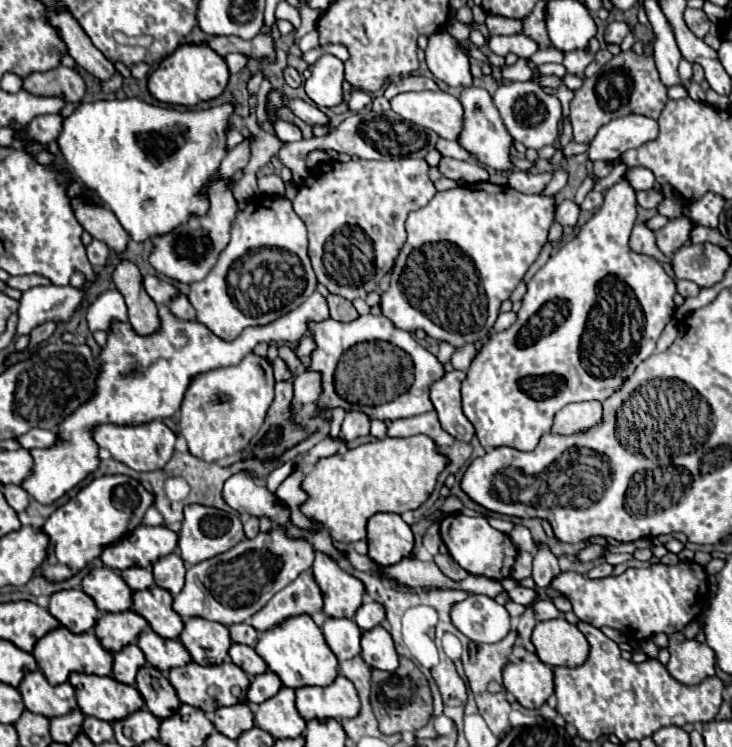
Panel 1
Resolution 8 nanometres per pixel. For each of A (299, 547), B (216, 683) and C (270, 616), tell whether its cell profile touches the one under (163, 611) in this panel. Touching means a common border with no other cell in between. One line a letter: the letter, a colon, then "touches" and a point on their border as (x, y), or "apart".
A: touches (176, 612)
B: apart
C: apart

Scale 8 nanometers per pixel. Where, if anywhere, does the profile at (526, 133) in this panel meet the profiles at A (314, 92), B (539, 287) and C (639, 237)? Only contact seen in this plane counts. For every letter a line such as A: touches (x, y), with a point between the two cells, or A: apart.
A: apart
B: apart
C: apart

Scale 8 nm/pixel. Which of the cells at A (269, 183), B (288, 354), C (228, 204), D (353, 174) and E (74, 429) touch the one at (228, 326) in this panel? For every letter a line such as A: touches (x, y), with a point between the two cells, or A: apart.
A: touches (272, 196)
B: apart
C: touches (220, 253)
D: touches (308, 241)
E: touches (251, 326)

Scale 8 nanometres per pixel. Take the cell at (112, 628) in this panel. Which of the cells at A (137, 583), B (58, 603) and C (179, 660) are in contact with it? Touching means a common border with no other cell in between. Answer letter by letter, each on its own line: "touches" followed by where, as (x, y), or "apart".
A: apart
B: touches (96, 621)
C: touches (140, 633)

